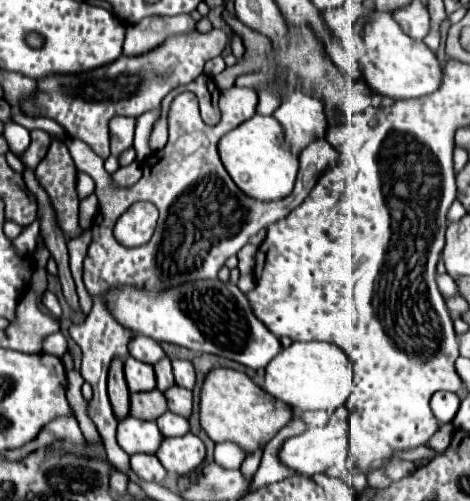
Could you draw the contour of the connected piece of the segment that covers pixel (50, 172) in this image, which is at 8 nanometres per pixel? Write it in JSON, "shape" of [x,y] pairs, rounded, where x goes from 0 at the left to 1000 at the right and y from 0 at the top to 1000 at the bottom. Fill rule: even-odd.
{"shape":[[[111,279],[98,315],[81,327],[72,347],[77,347],[77,359],[85,363],[85,371],[106,391],[106,403],[111,403],[115,423],[119,423],[119,443],[123,443],[128,459],[136,463],[140,479],[174,471],[179,459],[166,447],[166,407],[170,407],[170,399],[162,391],[162,331],[157,331],[157,323],[149,315],[149,303],[145,303],[140,287],[128,283],[128,279]]]}

